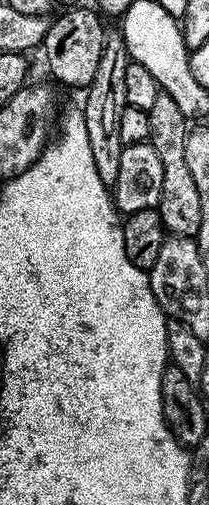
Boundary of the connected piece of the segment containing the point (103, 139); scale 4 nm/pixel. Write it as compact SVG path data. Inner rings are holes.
M111 32L104 43L104 51L100 54L96 75L84 90L86 106L81 106L80 109L84 115L84 123L88 127L88 144L92 147L97 174L107 187L113 187L116 175L120 175L120 151L123 147L120 139L120 115L124 115L127 106L124 95L124 71L128 71L130 62L130 55L126 52L121 32Z

